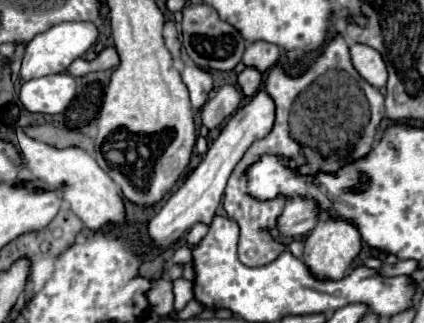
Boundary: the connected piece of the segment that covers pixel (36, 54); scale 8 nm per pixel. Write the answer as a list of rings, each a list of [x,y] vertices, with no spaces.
[[[62,22],[54,28],[50,28],[48,32],[42,32],[30,40],[30,44],[26,46],[24,60],[22,60],[20,76],[24,80],[34,80],[34,78],[50,76],[50,74],[62,74],[68,70],[68,66],[76,58],[84,56],[92,48],[96,38],[98,38],[98,28],[90,22]]]

